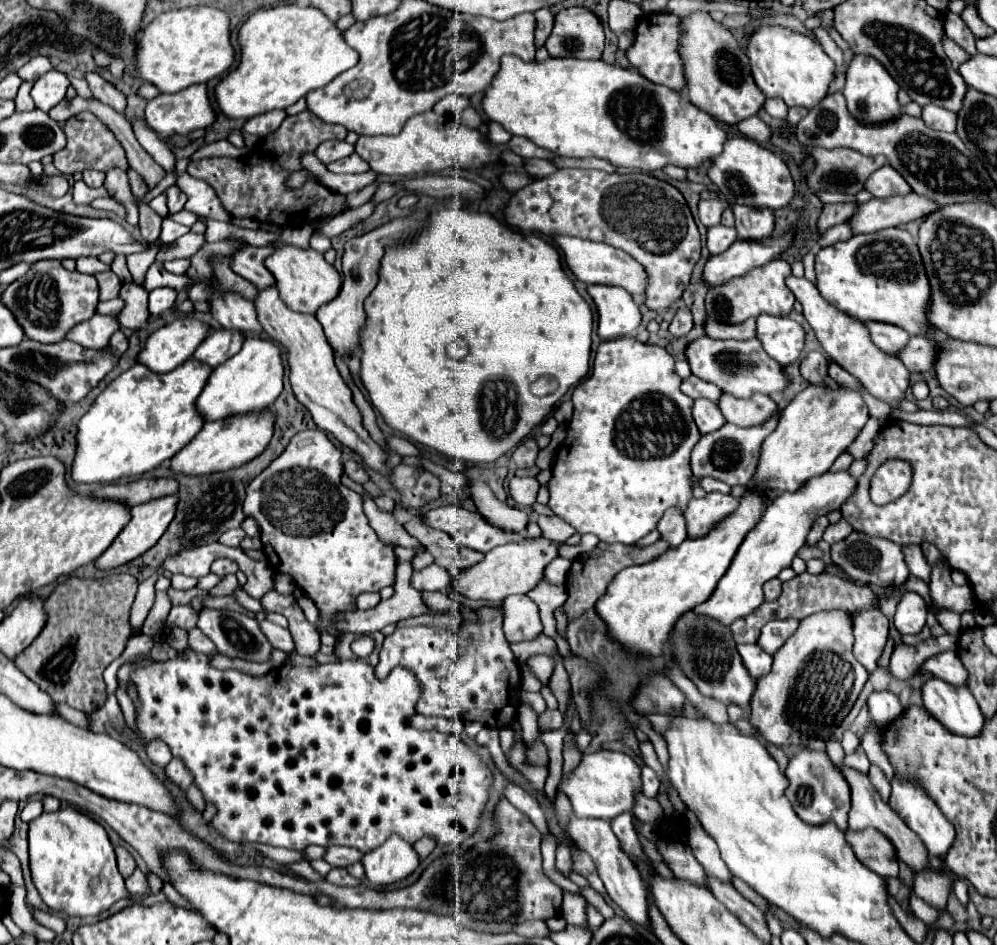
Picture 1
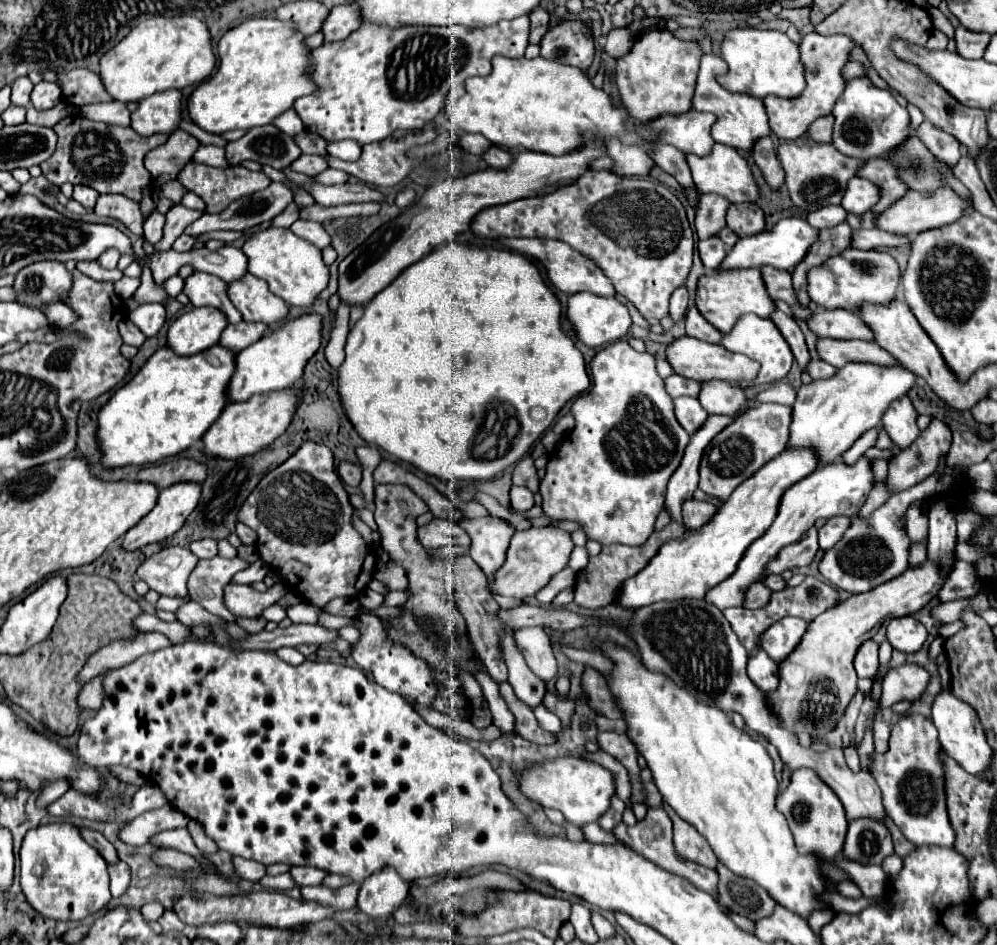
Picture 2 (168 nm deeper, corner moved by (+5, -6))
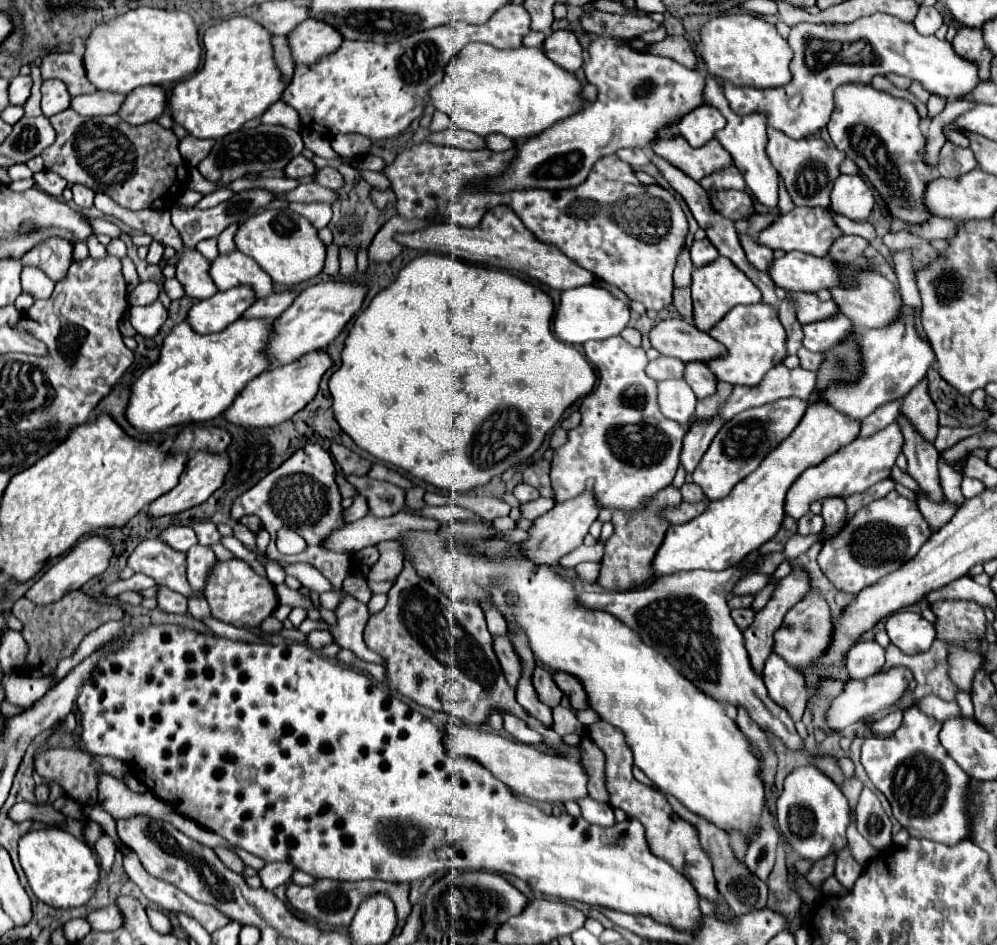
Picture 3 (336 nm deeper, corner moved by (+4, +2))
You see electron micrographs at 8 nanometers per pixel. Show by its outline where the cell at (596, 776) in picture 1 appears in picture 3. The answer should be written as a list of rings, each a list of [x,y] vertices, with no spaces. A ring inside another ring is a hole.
[[[461,722],[443,724],[443,744],[451,758],[473,758],[487,768],[499,782],[503,782],[513,794],[527,796],[537,802],[567,802],[587,796],[587,776],[581,764],[567,756],[555,756],[551,752],[537,750],[531,744],[523,744],[493,732],[469,728]]]

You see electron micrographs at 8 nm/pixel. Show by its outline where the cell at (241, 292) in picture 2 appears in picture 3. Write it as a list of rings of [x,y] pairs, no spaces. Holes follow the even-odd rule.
[[[239,250],[229,254],[219,254],[209,268],[209,276],[219,290],[227,290],[229,286],[249,284],[257,292],[257,298],[265,298],[273,292],[271,278],[259,268],[253,258],[247,258]]]

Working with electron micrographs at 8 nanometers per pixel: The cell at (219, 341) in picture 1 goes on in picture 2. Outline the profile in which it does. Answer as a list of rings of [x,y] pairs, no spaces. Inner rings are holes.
[[[238,322],[238,324],[230,324],[224,328],[222,336],[220,336],[220,346],[228,348],[230,352],[238,354],[240,350],[244,350],[246,346],[254,344],[254,340],[258,340],[268,326],[262,326],[260,322],[250,324],[250,322]]]

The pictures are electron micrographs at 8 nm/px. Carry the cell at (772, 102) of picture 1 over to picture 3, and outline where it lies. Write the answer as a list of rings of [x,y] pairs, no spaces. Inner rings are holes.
[[[873,14],[873,16],[865,16],[859,18],[851,24],[797,24],[791,28],[791,34],[787,36],[789,48],[793,50],[793,60],[789,64],[791,68],[791,82],[779,88],[753,88],[753,86],[737,86],[731,80],[721,78],[721,86],[723,86],[723,94],[729,100],[729,106],[735,114],[765,114],[767,116],[767,126],[781,130],[783,134],[787,134],[789,138],[805,138],[809,134],[815,134],[817,130],[825,128],[831,112],[833,112],[833,92],[837,86],[841,84],[849,84],[849,82],[857,82],[857,84],[871,84],[873,76],[889,76],[889,74],[897,74],[897,76],[909,76],[913,80],[923,82],[923,86],[939,96],[945,98],[961,98],[965,94],[969,94],[977,84],[979,84],[979,76],[977,76],[977,66],[973,62],[967,62],[963,58],[959,58],[953,50],[951,44],[945,40],[939,40],[935,36],[921,36],[913,24],[907,24],[895,16],[889,14]]]

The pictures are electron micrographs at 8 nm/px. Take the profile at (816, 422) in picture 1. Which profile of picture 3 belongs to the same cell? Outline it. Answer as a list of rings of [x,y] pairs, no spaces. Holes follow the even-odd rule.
[[[903,306],[899,318],[895,318],[885,328],[865,330],[859,336],[859,344],[863,350],[863,364],[865,364],[863,378],[855,382],[851,388],[831,386],[831,390],[827,390],[825,394],[825,400],[831,402],[831,406],[837,406],[839,412],[845,412],[851,418],[863,420],[885,402],[903,398],[907,390],[915,386],[915,382],[923,380],[931,364],[935,362],[935,354],[931,346],[919,336],[915,318],[917,318],[917,310],[913,306]]]

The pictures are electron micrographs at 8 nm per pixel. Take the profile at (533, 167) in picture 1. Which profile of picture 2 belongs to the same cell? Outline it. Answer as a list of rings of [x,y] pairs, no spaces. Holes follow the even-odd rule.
[[[490,146],[488,152],[482,156],[492,168],[498,168],[498,170],[504,170],[508,168],[512,162],[514,162],[514,156],[506,150],[500,150],[498,146]]]

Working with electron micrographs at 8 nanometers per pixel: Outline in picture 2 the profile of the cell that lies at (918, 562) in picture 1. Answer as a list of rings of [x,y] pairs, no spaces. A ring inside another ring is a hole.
[[[926,542],[910,546],[910,566],[920,566],[926,562]]]

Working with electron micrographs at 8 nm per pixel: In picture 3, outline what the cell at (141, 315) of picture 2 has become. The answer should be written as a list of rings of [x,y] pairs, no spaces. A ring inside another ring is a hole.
[[[155,300],[149,306],[133,306],[131,308],[131,324],[137,330],[137,334],[145,336],[145,338],[153,338],[159,328],[163,326],[163,322],[167,320],[167,310],[163,308],[163,304],[159,300]]]

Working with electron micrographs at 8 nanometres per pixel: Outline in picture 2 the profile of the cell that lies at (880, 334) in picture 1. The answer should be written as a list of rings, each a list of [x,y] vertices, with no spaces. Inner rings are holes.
[[[818,310],[810,318],[808,328],[818,338],[840,338],[840,340],[874,340],[874,332],[860,320],[858,314],[848,310]]]

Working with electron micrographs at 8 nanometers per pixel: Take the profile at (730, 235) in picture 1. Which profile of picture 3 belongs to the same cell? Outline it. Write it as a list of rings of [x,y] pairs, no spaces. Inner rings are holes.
[[[707,238],[693,242],[693,246],[691,246],[691,260],[693,260],[693,266],[697,266],[697,268],[705,266],[707,262],[713,262],[717,256],[719,256],[719,252],[715,250],[715,246],[711,246],[711,242]]]

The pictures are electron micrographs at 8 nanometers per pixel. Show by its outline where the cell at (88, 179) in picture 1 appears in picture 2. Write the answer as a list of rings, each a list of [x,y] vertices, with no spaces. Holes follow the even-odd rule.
[[[76,184],[76,186],[74,186],[74,194],[72,194],[72,198],[74,198],[76,202],[84,204],[84,206],[94,206],[98,194],[96,194],[96,190],[90,190],[90,186]]]

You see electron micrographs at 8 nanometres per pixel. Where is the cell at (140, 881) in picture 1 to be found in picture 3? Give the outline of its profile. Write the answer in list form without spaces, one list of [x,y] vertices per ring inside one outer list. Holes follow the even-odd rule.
[[[103,834],[103,836],[97,840],[95,848],[97,848],[99,860],[101,860],[101,868],[103,868],[103,872],[109,872],[111,866],[113,866],[113,862],[115,862],[115,850],[117,850],[115,840],[113,840],[109,834]]]

